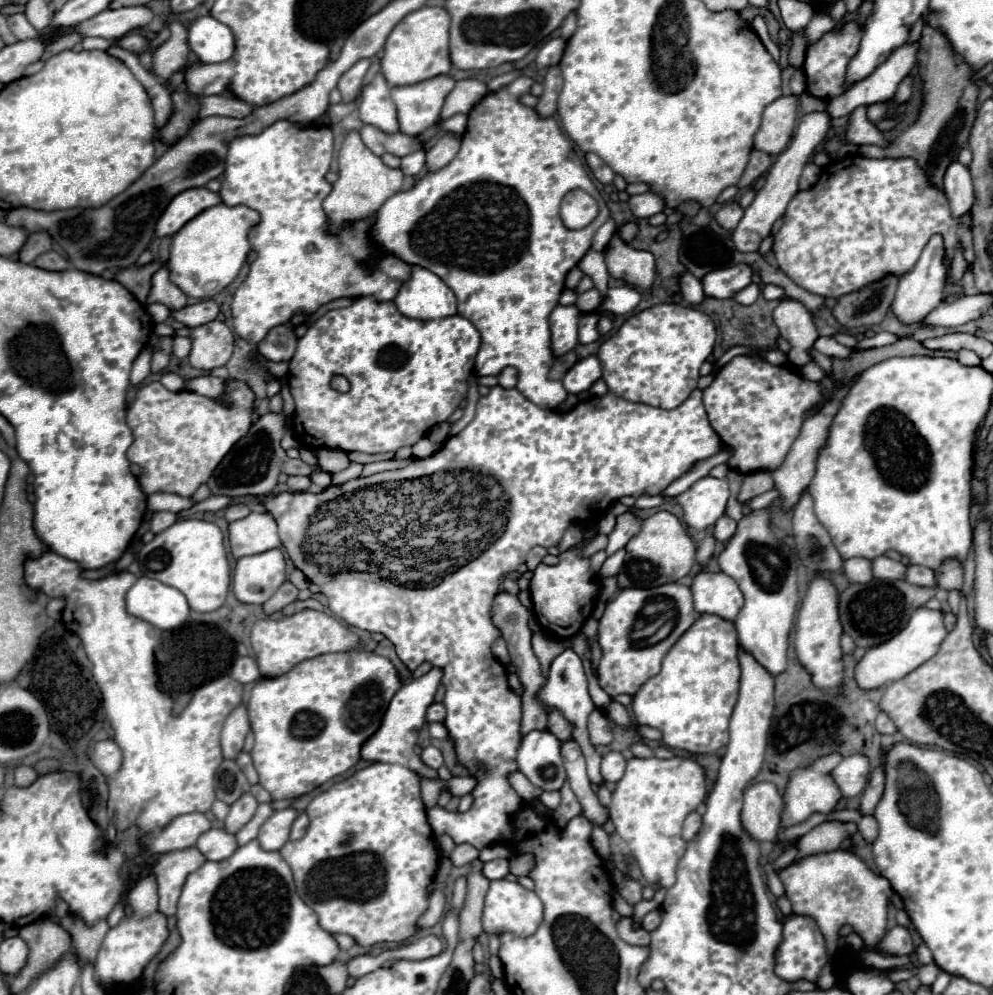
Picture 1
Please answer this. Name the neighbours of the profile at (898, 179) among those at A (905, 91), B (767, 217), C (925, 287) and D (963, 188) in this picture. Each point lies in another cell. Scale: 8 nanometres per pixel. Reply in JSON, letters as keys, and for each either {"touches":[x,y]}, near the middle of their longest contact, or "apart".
{"A":"apart","B":{"touches":[789,202]},"C":{"touches":[922,251]},"D":{"touches":[950,207]}}

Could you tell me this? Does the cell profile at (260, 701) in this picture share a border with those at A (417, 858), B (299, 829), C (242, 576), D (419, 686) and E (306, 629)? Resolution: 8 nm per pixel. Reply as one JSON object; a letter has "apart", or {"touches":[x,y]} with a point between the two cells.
{"A":{"touches":[316,790]},"B":"apart","C":"apart","D":{"touches":[380,723]},"E":{"touches":[313,658]}}

